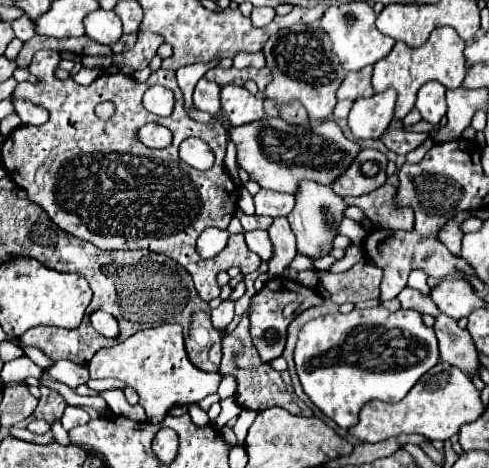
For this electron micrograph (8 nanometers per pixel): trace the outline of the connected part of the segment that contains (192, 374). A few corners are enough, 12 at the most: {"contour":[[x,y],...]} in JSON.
{"contour":[[180,324],[100,348],[90,378],[138,392],[150,422],[214,394],[188,360]]}

